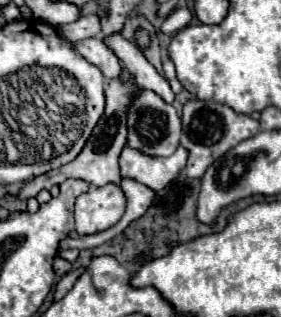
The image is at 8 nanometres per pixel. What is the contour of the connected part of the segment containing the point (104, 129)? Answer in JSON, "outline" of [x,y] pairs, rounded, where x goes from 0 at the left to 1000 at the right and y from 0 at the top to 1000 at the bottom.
{"outline":[[[441,224],[420,249],[384,256],[384,268],[370,274],[370,293],[377,293],[377,350],[356,369],[342,407],[327,413],[327,426],[320,426],[313,451],[299,457],[299,470],[285,476],[285,489],[263,508],[100,571],[71,596],[57,628],[128,621],[149,596],[178,596],[185,584],[214,584],[235,565],[292,565],[292,571],[306,571],[313,584],[335,584],[335,590],[356,590],[356,584],[377,584],[377,577],[427,577],[434,558],[427,558],[427,533],[420,533],[420,489],[448,457],[448,344],[456,344],[463,312],[484,300],[484,256],[456,224]]]}

